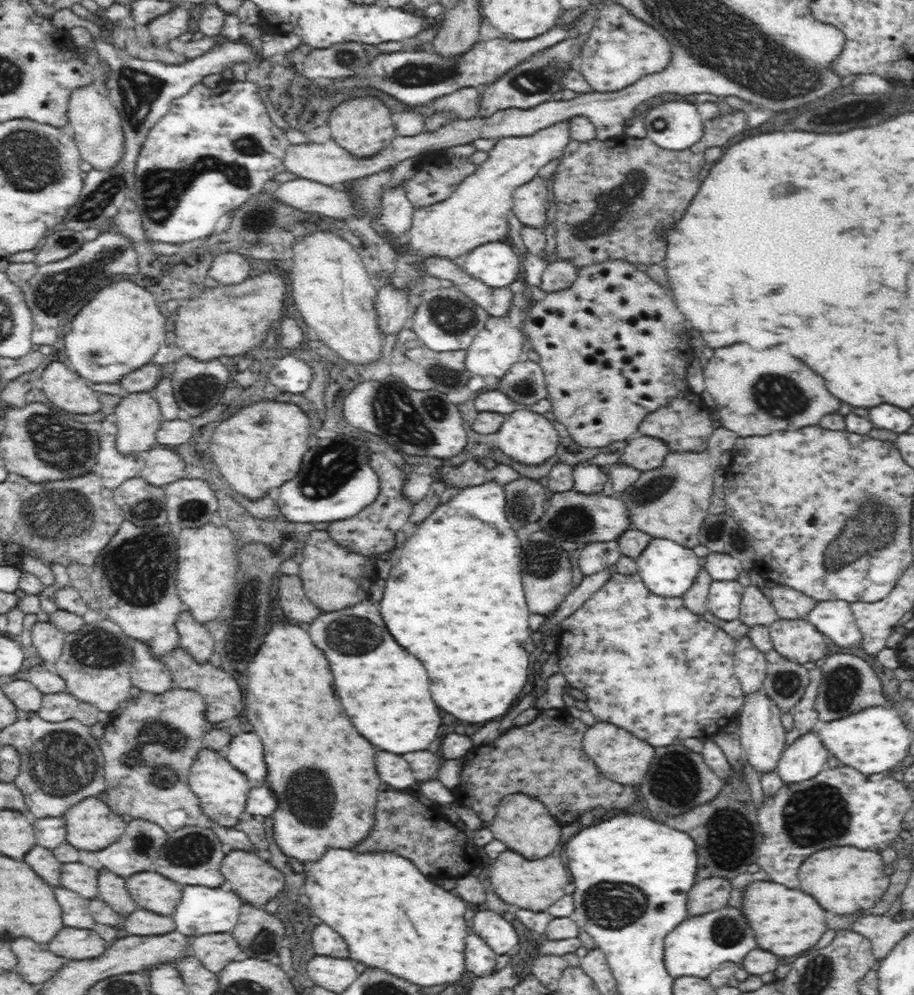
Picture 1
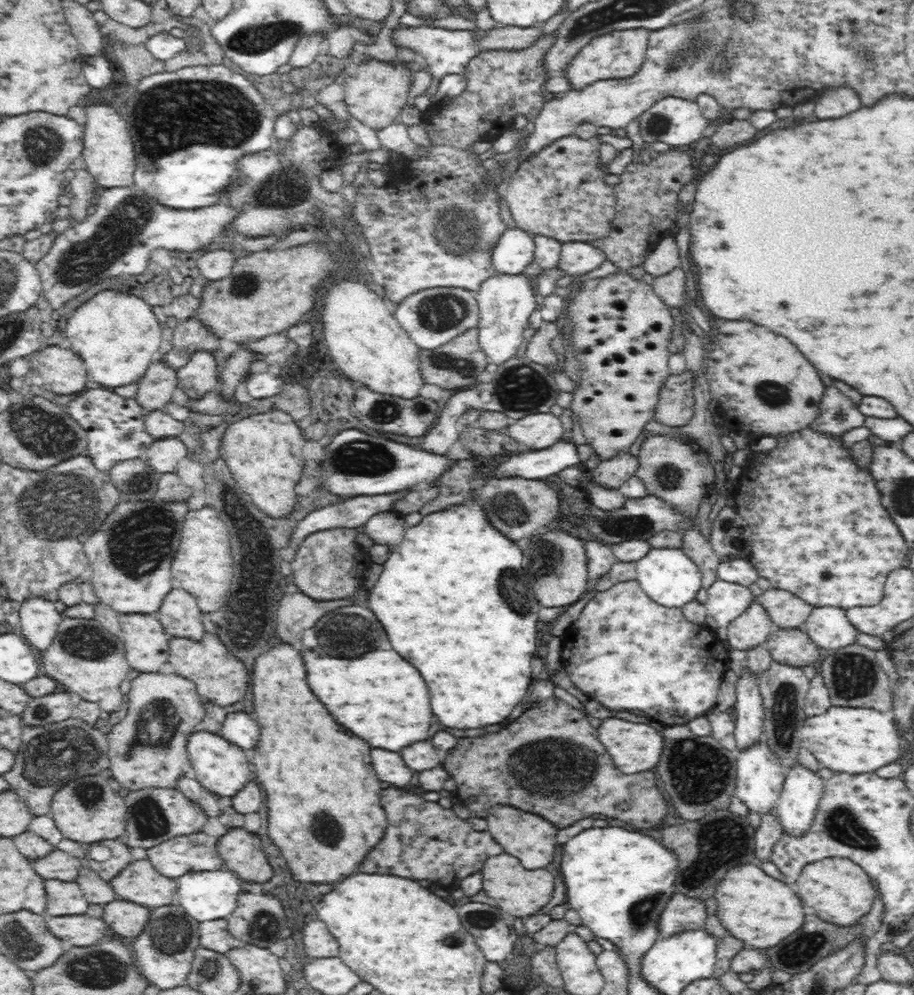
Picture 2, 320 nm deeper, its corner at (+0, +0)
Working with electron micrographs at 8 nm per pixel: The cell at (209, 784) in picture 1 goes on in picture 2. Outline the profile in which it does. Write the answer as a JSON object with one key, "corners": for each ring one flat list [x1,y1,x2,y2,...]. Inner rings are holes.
{"corners":[[194,732,188,740,187,751,196,780,213,796,217,796,221,803,228,802,246,784,254,782,254,778,250,778,250,762,248,762,246,752,230,744,217,734]]}

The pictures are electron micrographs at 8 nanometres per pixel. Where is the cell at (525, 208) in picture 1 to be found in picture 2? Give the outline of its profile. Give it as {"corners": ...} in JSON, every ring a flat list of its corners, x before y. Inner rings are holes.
{"corners":[[575,134,566,136,565,139,558,140,557,143,552,144,545,151,540,152,534,159,531,159,524,164,518,170,514,171,510,176,510,181,507,184,507,192,505,194,506,204,510,208,511,216,515,224,522,230,533,235,549,236,559,240,561,243,565,242,590,242,591,240,597,239,598,237,605,237,607,235,607,221,611,219,615,212,615,195,613,194,612,185,607,184,604,181,606,171,602,171,598,164,600,162,600,145,602,141,597,136,584,140,583,138,577,137]]}

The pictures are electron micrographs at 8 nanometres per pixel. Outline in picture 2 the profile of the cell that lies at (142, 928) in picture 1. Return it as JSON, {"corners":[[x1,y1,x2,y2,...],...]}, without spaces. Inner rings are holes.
{"corners":[[119,898,103,905,102,919,114,930,115,936,136,938,144,932,144,926,150,920,150,909]]}

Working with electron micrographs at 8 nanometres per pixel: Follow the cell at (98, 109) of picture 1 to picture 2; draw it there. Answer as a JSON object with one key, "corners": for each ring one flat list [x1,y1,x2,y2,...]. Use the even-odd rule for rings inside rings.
{"corners":[[90,104,86,106,85,112,83,150,80,156,84,159,86,170,94,177,99,188,132,187,136,156,124,116,106,104]]}

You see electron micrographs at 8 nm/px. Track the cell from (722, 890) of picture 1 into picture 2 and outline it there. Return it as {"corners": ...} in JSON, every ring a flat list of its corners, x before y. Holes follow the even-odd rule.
{"corners":[[674,894,660,916,661,936,667,937,685,930,700,930,707,916,708,910,700,898]]}

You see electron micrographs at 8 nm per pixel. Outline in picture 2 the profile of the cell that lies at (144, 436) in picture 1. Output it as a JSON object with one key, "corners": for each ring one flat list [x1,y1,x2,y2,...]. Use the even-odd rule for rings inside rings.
{"corners":[[158,358,146,369,145,375,137,380,138,391,135,401,146,412,164,410,172,400,172,392,177,387,176,370,172,370,163,359]]}

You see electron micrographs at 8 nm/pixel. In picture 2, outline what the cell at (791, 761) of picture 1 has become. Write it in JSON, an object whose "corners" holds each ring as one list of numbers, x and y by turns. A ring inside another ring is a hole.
{"corners":[[797,761,786,769,782,790,773,808,783,831,799,835,810,826,824,785,820,774,814,774]]}

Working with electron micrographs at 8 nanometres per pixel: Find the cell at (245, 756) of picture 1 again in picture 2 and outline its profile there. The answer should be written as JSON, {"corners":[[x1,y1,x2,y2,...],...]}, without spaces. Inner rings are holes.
{"corners":[[240,709,237,712,227,713,226,720,217,735,246,752,256,748,260,740,260,728,243,709]]}

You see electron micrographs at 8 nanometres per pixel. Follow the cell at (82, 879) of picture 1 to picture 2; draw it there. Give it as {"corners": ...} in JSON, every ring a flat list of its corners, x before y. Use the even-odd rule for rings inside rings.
{"corners":[[61,850,50,852,48,856,38,860,30,860,33,869,45,880,61,880,74,883,80,876,81,868,85,862,74,858]]}

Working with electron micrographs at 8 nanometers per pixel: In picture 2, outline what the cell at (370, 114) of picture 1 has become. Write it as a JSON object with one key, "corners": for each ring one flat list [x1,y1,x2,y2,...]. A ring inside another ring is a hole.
{"corners":[[374,58,370,62,358,65,357,73,353,77,348,76,344,84,346,110,349,116,376,132,397,122,402,107,409,103,407,94,413,79,411,76,413,72,406,65,401,61,394,64]]}

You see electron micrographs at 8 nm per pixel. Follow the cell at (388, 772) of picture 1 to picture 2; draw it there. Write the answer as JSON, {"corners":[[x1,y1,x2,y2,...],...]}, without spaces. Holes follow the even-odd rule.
{"corners":[[372,748,372,766,380,780,390,782,394,786,406,786,414,778,414,772,402,762,400,754,394,752]]}

